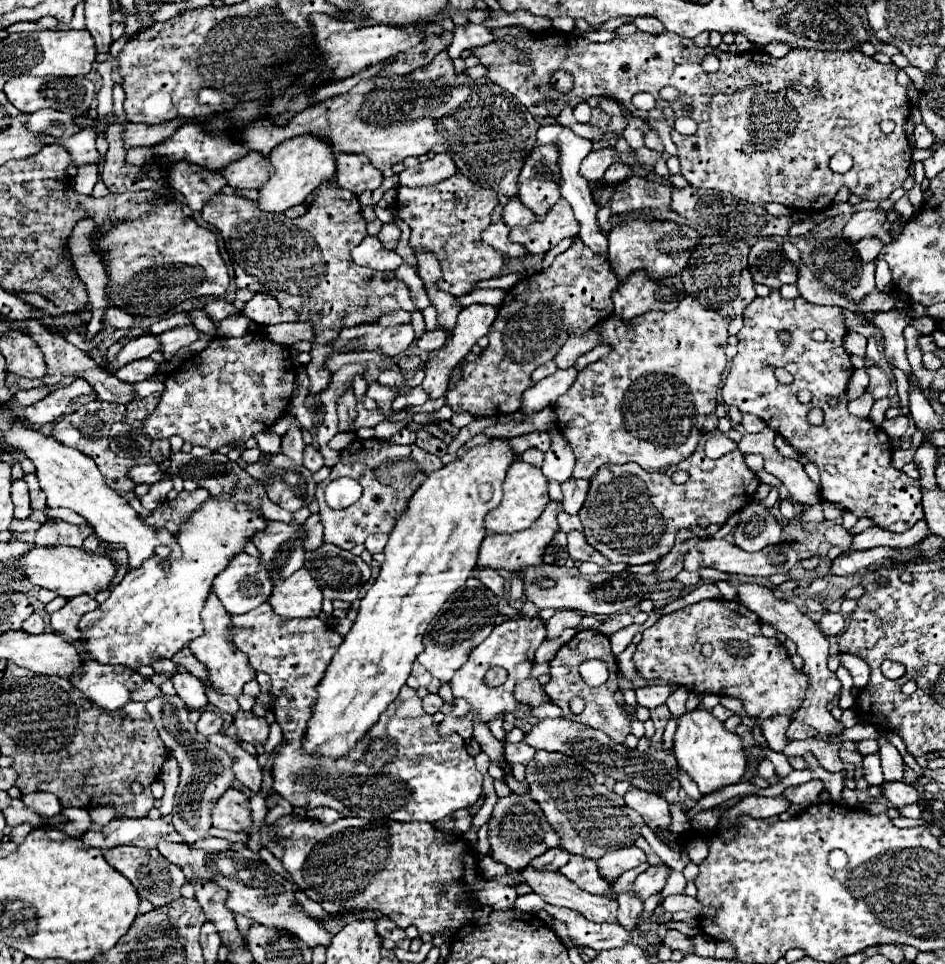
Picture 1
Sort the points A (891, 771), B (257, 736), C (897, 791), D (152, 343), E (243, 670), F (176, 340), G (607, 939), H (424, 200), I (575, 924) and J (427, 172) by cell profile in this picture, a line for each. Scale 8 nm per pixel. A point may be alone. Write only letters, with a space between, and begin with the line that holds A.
A
B
C
D
E
F
G I
H
J

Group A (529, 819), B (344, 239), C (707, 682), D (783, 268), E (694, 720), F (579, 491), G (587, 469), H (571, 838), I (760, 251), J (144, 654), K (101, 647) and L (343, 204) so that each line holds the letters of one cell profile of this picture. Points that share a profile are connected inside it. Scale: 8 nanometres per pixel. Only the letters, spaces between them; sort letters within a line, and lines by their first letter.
A
B L
C
D I
E
F
G
H
J K

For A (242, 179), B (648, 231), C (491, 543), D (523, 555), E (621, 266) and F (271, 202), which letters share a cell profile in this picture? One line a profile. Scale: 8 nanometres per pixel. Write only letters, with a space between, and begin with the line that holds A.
A
B E
C D
F

